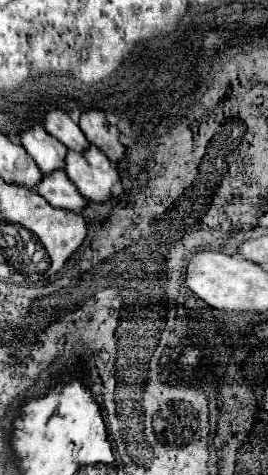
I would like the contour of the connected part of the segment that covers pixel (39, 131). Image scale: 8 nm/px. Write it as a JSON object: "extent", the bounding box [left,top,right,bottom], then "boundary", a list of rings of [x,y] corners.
{"extent":[21,126,67,174],"boundary":[[[31,126],[21,134],[23,148],[35,158],[37,166],[43,170],[43,174],[51,174],[55,170],[65,168],[65,156],[67,146],[63,146],[57,138],[49,136],[43,126]]]}

